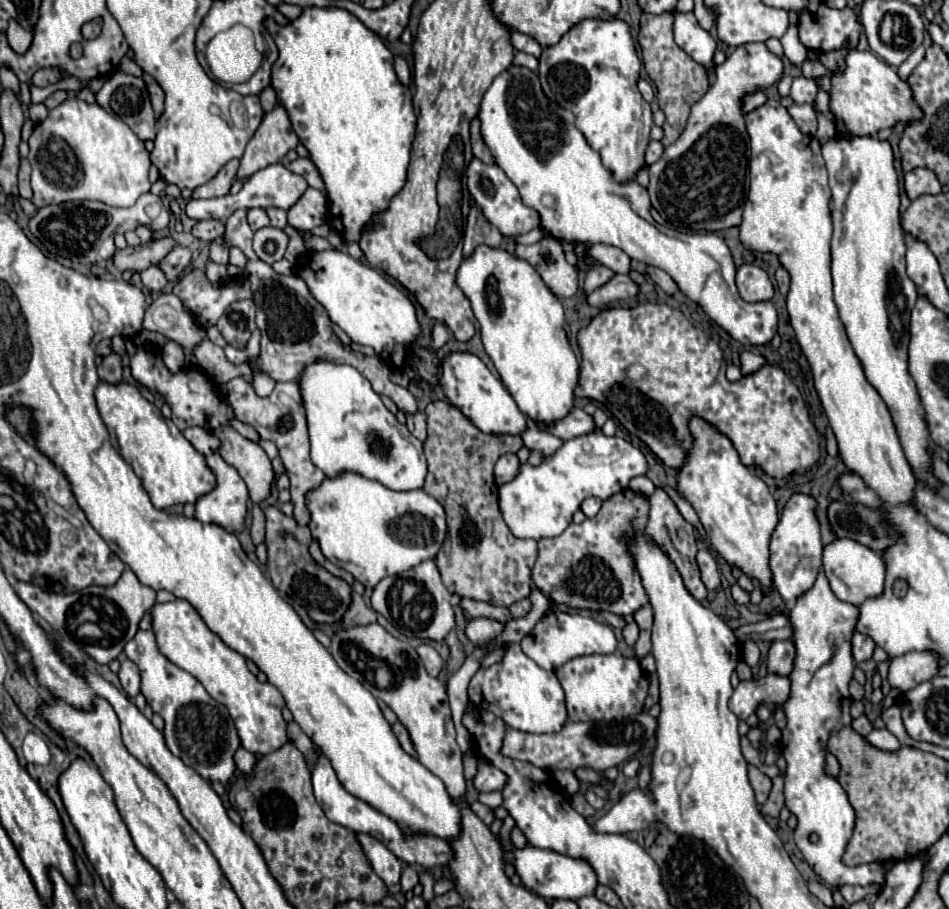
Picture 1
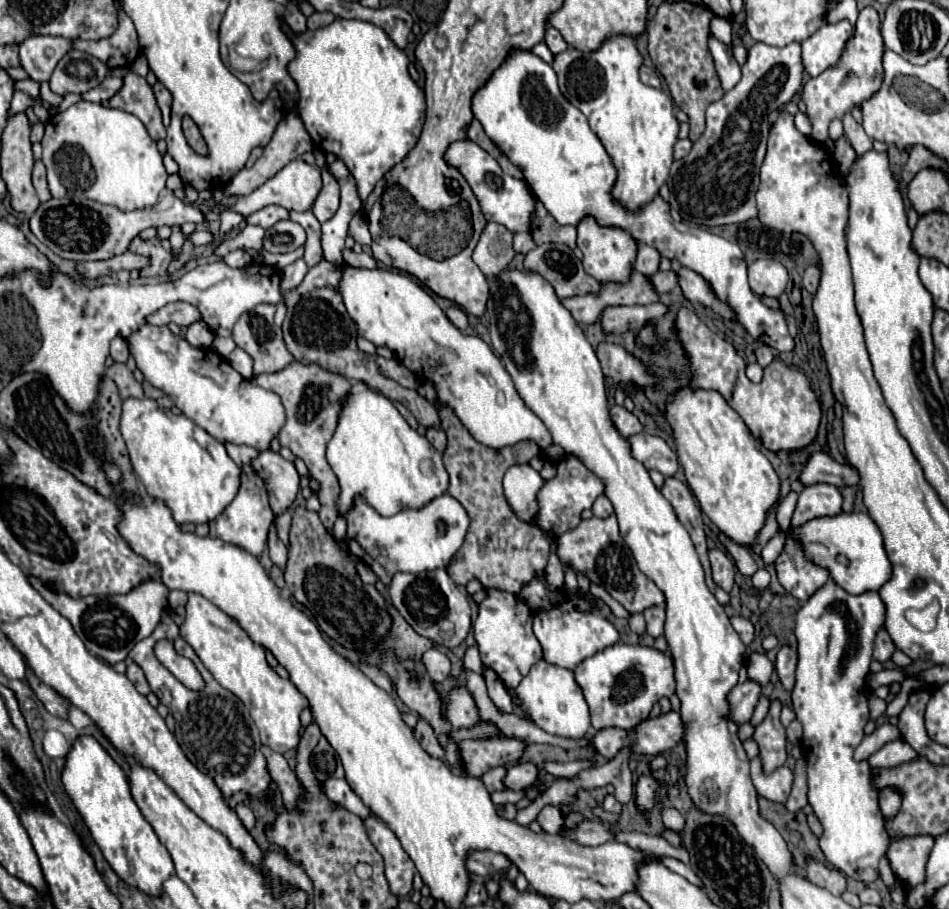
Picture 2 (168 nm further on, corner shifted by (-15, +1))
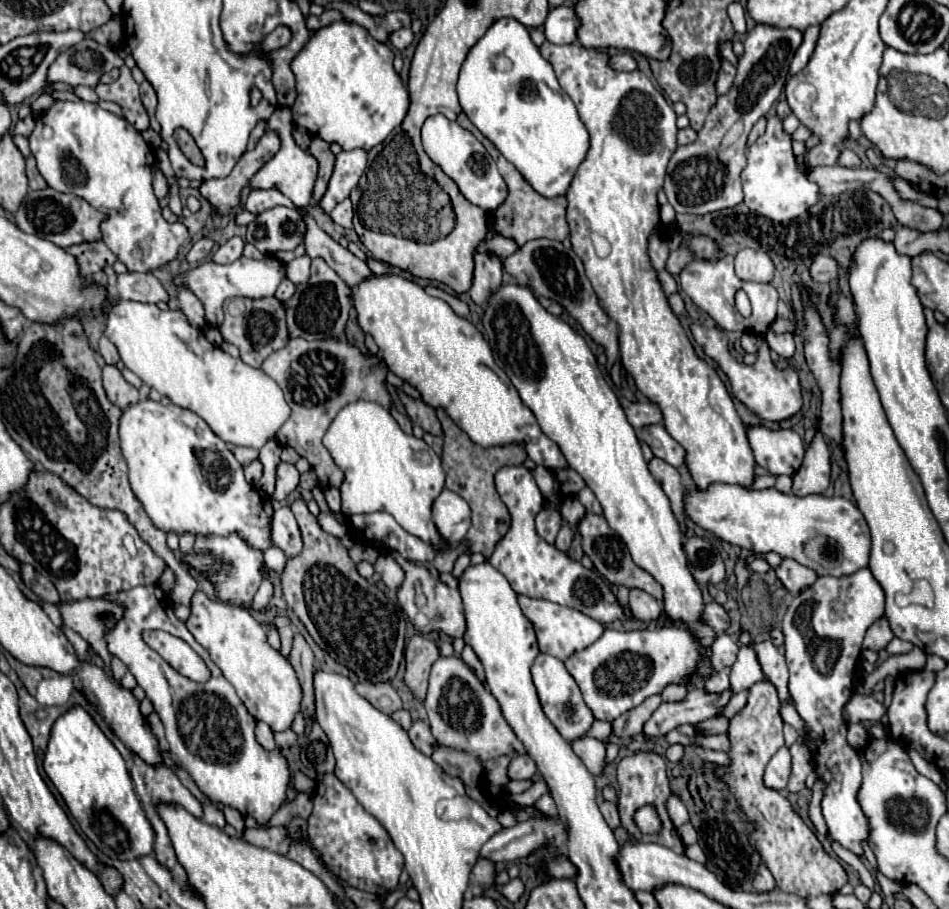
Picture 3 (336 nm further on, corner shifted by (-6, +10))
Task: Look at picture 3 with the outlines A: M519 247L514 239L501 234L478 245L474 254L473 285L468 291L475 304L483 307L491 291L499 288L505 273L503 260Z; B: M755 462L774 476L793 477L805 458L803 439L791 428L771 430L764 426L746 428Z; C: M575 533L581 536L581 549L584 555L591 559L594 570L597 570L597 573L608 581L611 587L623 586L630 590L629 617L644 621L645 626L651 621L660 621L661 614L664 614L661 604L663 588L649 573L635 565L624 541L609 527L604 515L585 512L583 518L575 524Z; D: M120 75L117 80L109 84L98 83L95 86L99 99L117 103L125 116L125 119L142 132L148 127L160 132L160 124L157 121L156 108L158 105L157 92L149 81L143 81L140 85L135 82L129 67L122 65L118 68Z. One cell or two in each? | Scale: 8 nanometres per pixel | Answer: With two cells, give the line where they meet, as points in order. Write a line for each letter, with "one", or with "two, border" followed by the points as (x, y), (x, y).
A: two, border (477, 249), (492, 252), (502, 260)
B: one
C: two, border (630, 590), (633, 587), (644, 590), (660, 603)
D: two, border (140, 85), (139, 98), (149, 117), (150, 126)

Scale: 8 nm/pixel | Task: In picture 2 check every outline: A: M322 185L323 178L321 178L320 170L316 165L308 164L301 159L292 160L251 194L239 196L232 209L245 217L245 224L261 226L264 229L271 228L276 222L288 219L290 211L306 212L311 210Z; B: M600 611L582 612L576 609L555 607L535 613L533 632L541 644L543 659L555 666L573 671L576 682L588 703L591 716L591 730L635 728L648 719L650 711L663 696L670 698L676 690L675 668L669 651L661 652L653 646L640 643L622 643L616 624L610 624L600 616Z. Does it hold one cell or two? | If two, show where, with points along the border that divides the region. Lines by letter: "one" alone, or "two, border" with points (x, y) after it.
A: two, border (289, 211), (282, 205), (270, 204), (253, 211), (245, 217)
B: two, border (619, 641), (604, 647), (594, 655), (590, 655), (573, 670)

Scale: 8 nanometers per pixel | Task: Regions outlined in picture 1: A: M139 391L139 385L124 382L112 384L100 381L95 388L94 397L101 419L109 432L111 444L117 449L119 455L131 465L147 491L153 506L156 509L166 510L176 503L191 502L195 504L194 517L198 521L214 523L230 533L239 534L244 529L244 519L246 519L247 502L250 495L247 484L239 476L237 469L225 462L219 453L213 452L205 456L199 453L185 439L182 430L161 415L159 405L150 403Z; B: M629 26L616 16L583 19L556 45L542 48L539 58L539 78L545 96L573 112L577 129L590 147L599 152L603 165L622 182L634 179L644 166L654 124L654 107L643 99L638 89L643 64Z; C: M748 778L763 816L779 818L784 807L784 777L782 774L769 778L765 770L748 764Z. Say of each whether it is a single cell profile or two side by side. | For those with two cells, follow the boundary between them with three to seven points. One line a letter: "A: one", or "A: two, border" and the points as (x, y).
A: two, border (204, 456), (204, 463), (212, 472), (215, 483), (210, 491), (200, 496), (194, 503)
B: one
C: two, border (772, 778), (768, 797), (763, 804), (759, 805)

